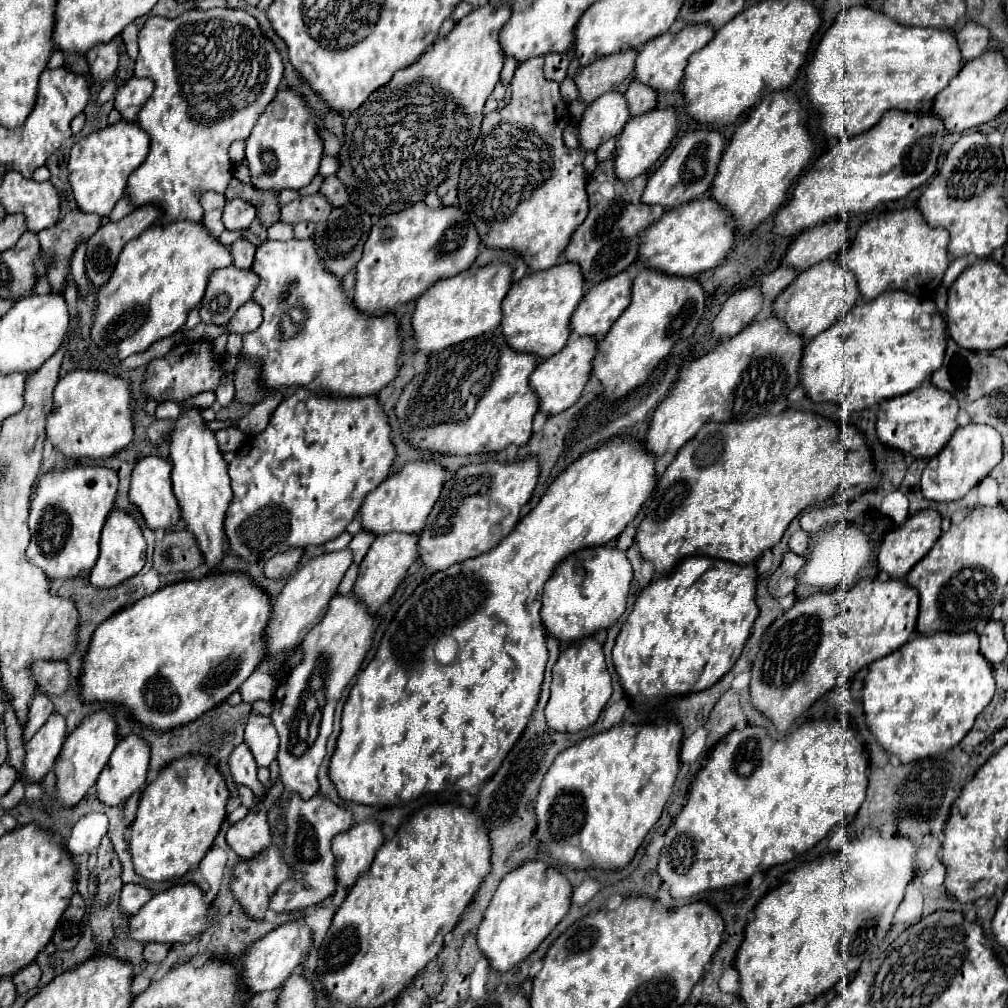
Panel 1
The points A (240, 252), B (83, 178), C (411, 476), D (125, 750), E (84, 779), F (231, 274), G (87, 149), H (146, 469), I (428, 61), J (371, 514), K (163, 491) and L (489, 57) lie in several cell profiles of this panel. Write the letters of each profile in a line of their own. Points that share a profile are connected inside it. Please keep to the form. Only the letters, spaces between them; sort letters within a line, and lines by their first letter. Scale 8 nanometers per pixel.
A
B G
C J
D
E
F
H K
I L

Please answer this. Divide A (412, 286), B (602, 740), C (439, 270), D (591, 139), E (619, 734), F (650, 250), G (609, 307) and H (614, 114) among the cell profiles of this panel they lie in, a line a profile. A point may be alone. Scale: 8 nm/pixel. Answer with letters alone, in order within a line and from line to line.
A C
B E
D H
F
G

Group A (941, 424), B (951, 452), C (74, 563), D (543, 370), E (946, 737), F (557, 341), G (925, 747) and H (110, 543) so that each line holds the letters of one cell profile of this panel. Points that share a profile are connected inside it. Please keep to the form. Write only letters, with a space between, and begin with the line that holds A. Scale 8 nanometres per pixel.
A
B
C
D
E G
F
H

